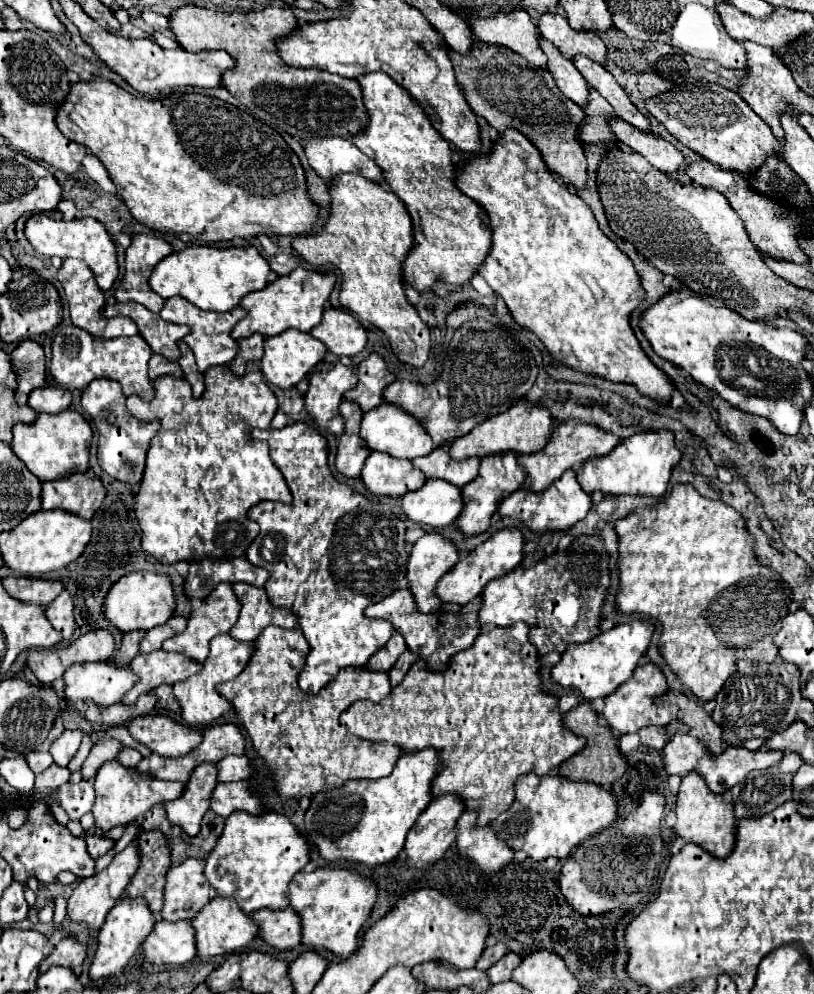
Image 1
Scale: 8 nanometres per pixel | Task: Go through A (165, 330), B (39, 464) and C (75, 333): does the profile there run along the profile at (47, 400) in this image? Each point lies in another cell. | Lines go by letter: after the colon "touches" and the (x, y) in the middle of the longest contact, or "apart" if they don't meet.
A: apart
B: touches (53, 413)
C: touches (64, 387)

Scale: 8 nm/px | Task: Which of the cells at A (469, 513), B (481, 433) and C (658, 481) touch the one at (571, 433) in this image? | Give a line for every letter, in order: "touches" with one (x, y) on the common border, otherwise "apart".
A: touches (521, 469)
B: touches (536, 451)
C: touches (599, 456)

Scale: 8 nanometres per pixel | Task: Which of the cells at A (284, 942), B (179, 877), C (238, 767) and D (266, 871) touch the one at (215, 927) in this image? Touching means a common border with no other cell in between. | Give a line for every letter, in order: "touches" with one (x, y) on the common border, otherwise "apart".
A: touches (255, 924)
B: touches (202, 907)
C: apart
D: touches (235, 901)

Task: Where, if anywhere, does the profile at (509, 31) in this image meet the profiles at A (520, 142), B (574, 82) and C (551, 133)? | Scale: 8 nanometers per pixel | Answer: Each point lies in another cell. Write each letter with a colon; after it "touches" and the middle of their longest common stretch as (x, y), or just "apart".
A: apart
B: touches (543, 52)
C: touches (513, 51)

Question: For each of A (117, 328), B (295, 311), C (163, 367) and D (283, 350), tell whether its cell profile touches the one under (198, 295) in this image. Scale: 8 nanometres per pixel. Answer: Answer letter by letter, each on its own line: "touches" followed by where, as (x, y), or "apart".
A: apart
B: touches (252, 291)
C: apart
D: apart

